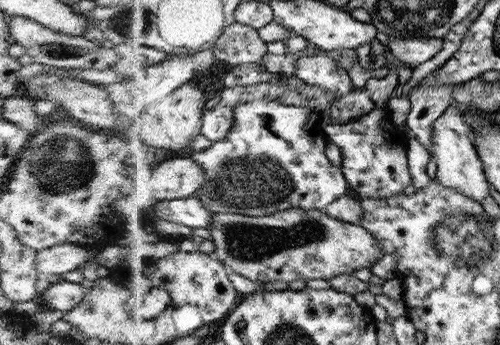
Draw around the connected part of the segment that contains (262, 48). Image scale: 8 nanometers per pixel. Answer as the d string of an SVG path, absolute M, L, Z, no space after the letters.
M234 23L213 50L217 59L229 66L264 63L269 55L269 43L262 39L259 29Z

